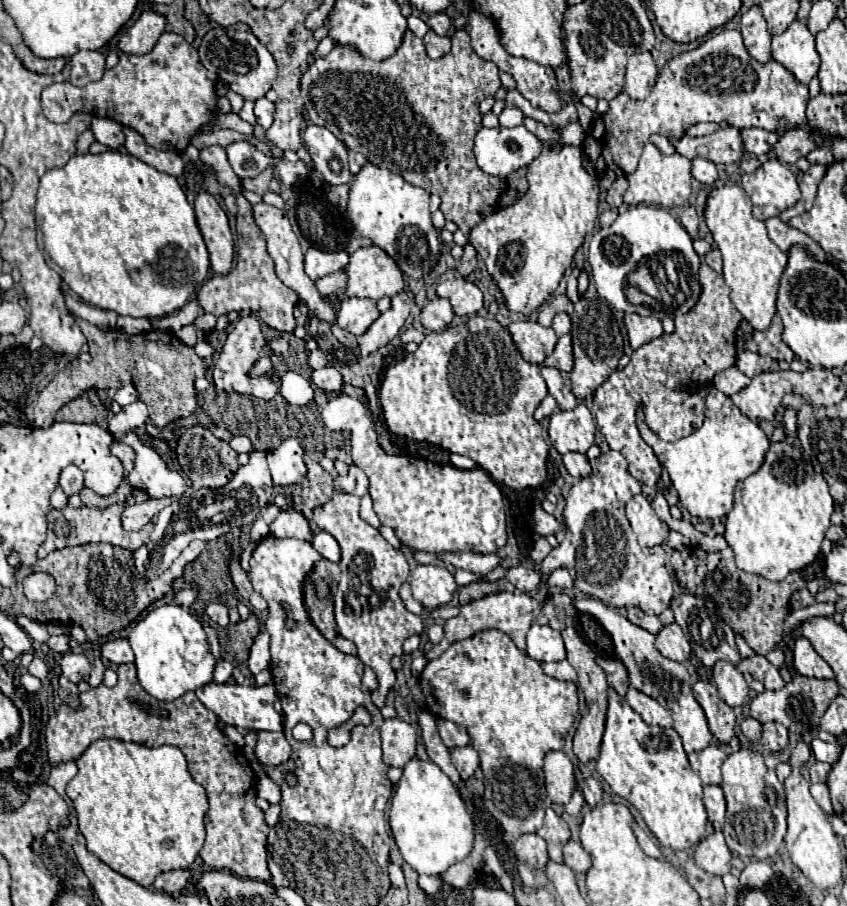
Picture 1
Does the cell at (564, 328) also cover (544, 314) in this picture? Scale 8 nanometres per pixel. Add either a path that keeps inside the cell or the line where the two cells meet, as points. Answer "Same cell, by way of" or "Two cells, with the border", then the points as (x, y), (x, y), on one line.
Two cells, with the border (551, 327), (554, 316), (556, 316), (556, 314), (570, 312)

